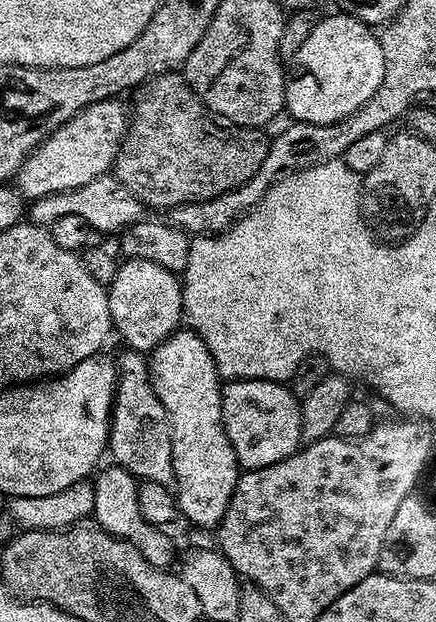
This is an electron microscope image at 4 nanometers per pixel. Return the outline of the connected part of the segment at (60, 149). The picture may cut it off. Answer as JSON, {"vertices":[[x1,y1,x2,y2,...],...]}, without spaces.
{"vertices":[[121,99,105,100,102,104,93,104,92,107,81,112,78,124,74,128,67,128,50,144,50,148,38,145,20,169,17,177,17,191,28,202,36,202,52,195,73,193,88,186,93,180,101,180,113,169,114,161,118,159,118,151,126,140,130,130,131,117,126,116,126,108]]}

